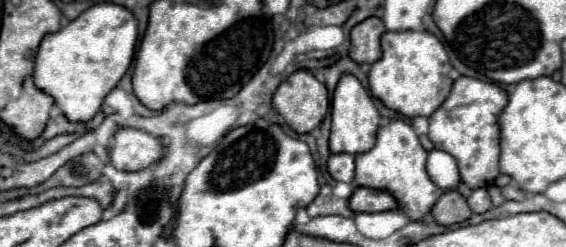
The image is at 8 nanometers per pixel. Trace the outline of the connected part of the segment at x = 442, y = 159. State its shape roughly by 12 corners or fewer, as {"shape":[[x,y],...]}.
{"shape":[[429,152],[427,172],[443,190],[461,180],[455,158]]}

